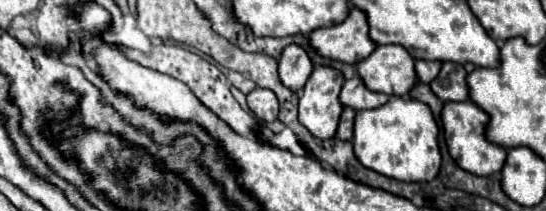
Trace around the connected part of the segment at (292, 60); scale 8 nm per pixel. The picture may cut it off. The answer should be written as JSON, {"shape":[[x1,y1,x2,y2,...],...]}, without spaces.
{"shape":[[291,44,283,50,281,58,279,58,279,80,285,88,293,90,293,92,299,92,309,74,313,70,313,64,311,64,311,58,307,56,307,52,297,46,297,44]]}

